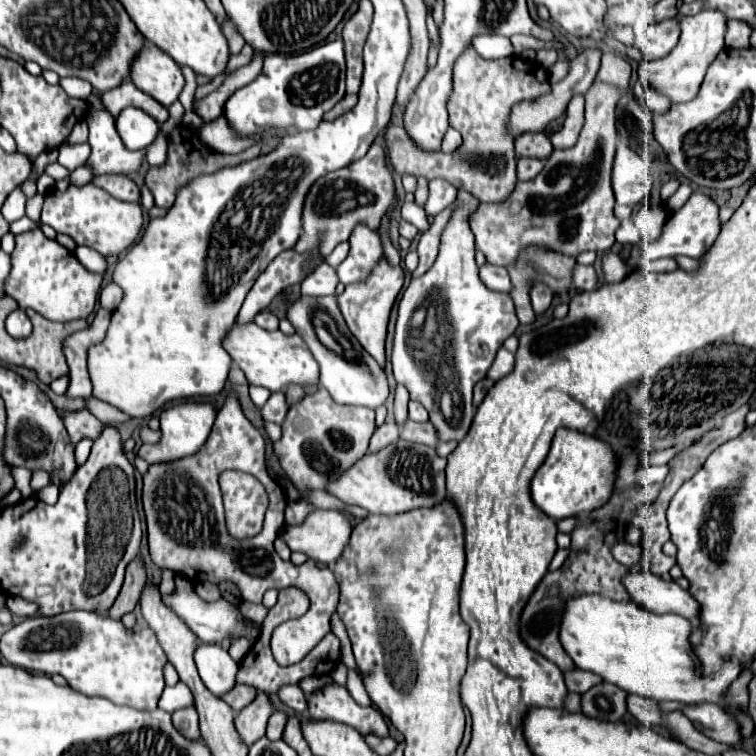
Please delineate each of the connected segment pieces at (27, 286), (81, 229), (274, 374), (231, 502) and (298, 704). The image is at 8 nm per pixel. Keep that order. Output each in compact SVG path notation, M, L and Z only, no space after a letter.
M41 229L15 235L15 251L11 253L11 275L7 279L5 293L17 299L21 309L31 307L49 321L65 323L75 319L87 319L97 303L103 277L87 271L77 257L53 239L47 239Z
M91 183L85 187L71 185L65 193L49 191L49 195L45 195L41 223L51 225L57 233L69 235L77 245L91 247L99 251L103 257L109 257L119 255L135 243L143 227L143 211L139 203L125 203L113 199L99 187L91 187Z
M255 323L233 325L225 339L225 349L231 359L243 369L251 385L261 385L273 393L285 391L289 385L319 389L319 363L297 333L289 337L279 329L265 331Z
M225 471L219 477L227 531L233 539L247 539L261 531L267 511L267 493L249 473Z
M295 685L295 687L283 687L283 691L279 691L279 699L287 707L291 707L295 713L299 713L299 715L307 711L307 697L301 691L299 685Z

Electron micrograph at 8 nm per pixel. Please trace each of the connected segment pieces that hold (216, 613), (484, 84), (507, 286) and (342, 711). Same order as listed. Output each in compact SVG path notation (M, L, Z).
M175 575L175 591L169 595L163 595L163 603L179 617L183 619L183 623L205 643L221 643L227 635L233 637L249 637L249 639L257 639L257 629L251 625L245 625L245 617L239 611L239 605L233 605L225 599L219 599L217 603L207 603L203 601L195 589L193 583L181 575Z
M469 47L453 67L453 95L449 99L449 111L459 113L459 131L463 143L455 153L423 151L403 127L389 125L385 139L393 171L399 175L411 173L427 179L445 177L457 189L471 193L479 201L499 201L511 193L517 183L517 155L515 135L509 129L509 117L517 103L533 101L551 93L547 69L531 59L505 57L487 61L481 59L473 47Z
M485 263L485 265L479 269L479 275L481 275L481 281L483 281L491 291L499 291L499 293L511 295L513 283L511 283L509 273L507 273L505 267L495 267L495 265Z
M329 685L309 699L309 717L317 721L337 721L351 725L361 735L379 735L389 737L389 727L375 707L361 707L355 703L355 699L349 695L345 687Z

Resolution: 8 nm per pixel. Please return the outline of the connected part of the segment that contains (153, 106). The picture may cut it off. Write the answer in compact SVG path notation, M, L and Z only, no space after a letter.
M123 83L123 87L117 87L115 91L107 91L107 95L101 95L101 99L103 99L103 103L105 103L105 107L107 107L107 111L111 113L111 115L119 115L121 113L121 109L125 109L125 107L139 107L139 109L143 109L145 113L149 113L157 123L163 123L163 121L167 121L167 109L163 107L163 105L159 105L153 97L149 97L147 93L143 93L143 91L139 91L133 83Z

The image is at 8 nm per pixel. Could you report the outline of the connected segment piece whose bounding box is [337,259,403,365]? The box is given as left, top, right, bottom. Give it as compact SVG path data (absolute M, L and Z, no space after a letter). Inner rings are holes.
M383 259L383 263L379 263L379 267L375 267L375 271L371 273L371 279L367 279L367 283L347 285L343 295L337 295L337 303L345 317L349 331L381 365L385 365L385 335L387 335L389 313L391 313L391 307L393 307L395 297L399 295L401 287L403 287L403 269L391 267Z

